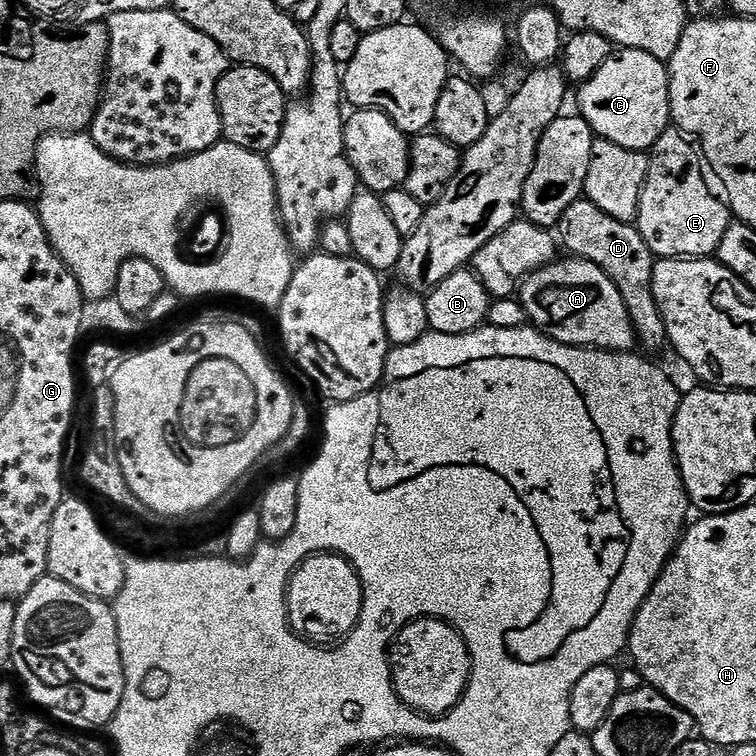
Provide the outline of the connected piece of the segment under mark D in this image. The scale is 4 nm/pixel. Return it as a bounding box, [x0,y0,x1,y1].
[558,198,668,348]

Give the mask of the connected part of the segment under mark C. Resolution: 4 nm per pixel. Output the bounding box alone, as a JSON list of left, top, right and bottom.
[579,48,672,152]

